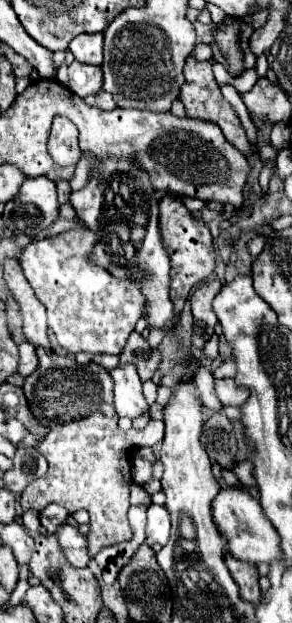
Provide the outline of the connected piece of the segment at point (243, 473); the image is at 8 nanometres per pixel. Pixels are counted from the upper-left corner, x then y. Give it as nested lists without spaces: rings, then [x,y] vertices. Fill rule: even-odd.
[[[241,461],[239,465],[235,465],[233,471],[245,487],[255,487],[253,485],[253,465],[249,465],[249,461]]]

